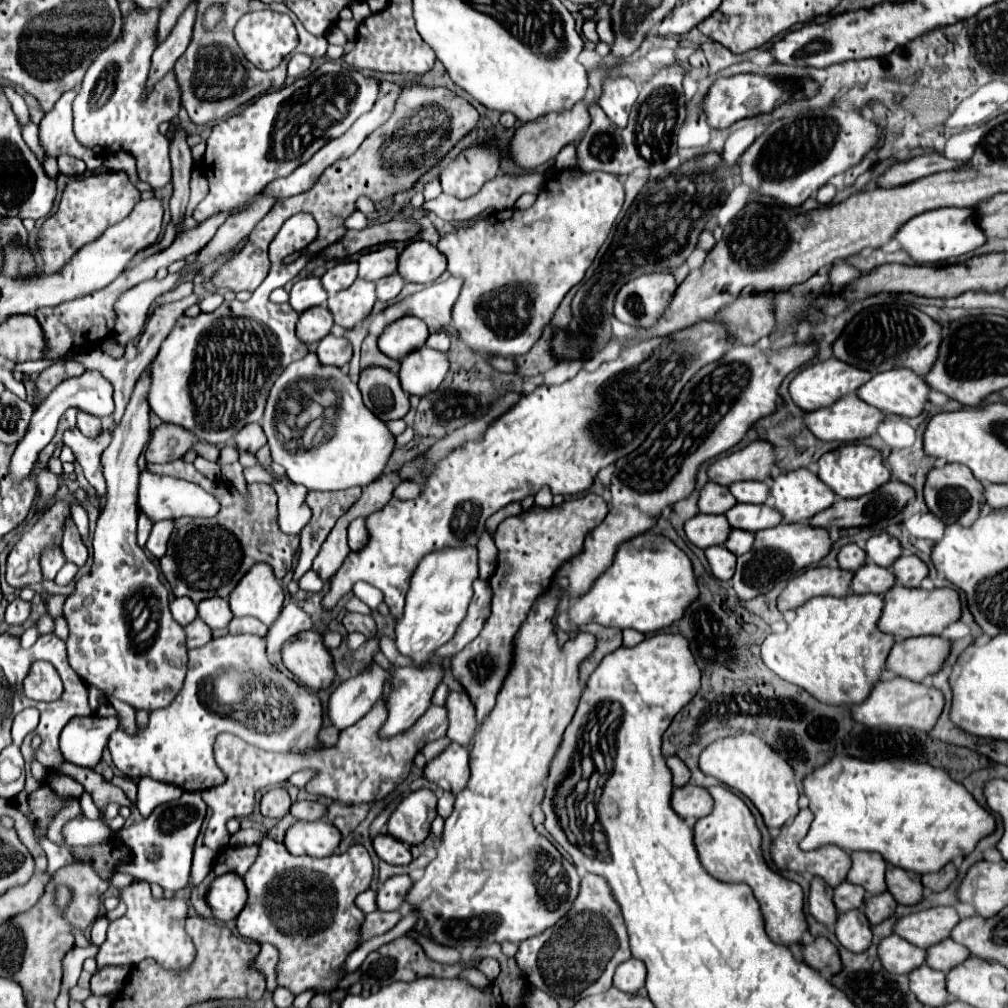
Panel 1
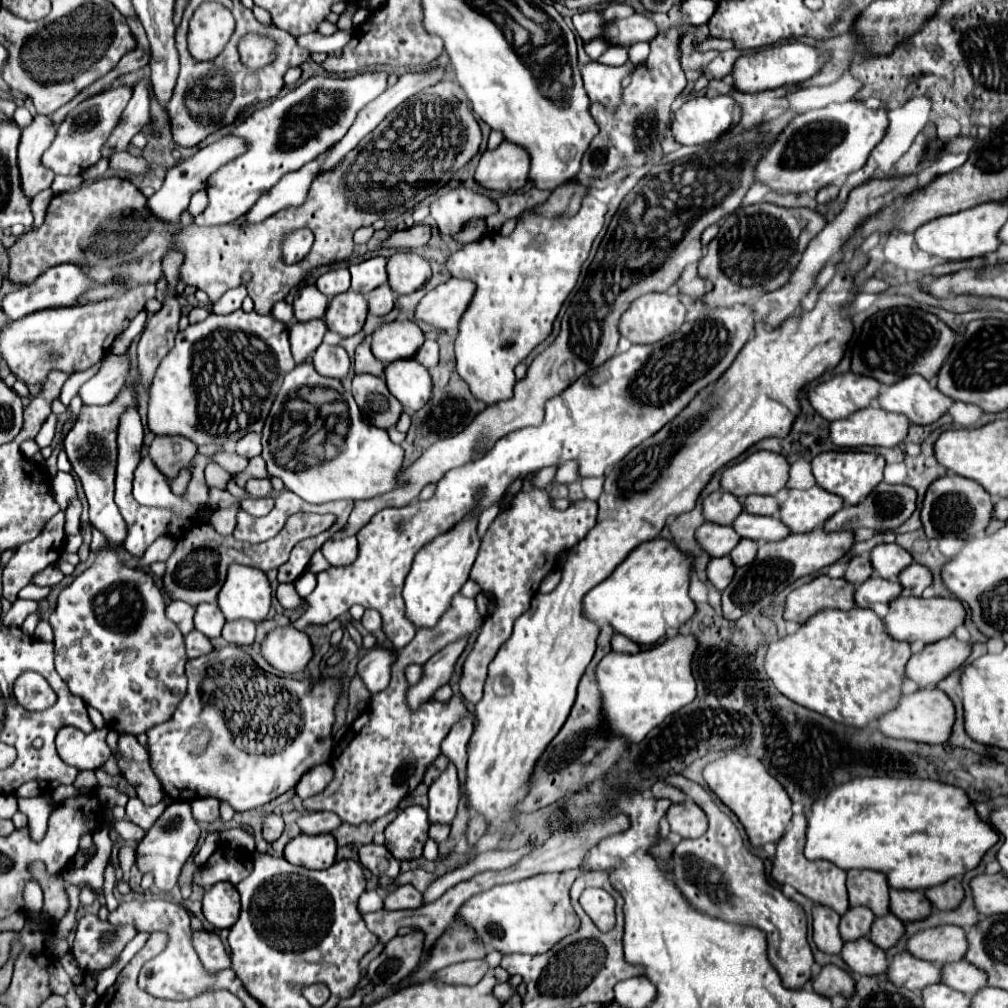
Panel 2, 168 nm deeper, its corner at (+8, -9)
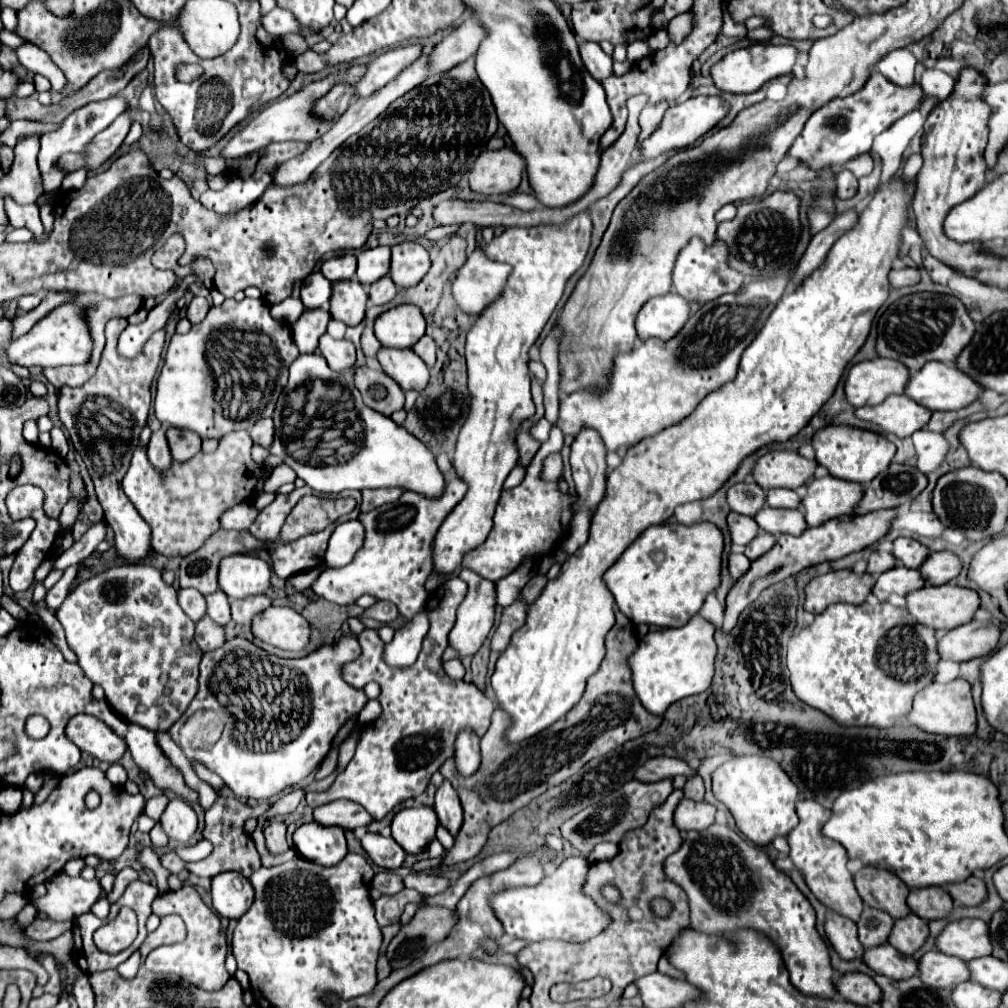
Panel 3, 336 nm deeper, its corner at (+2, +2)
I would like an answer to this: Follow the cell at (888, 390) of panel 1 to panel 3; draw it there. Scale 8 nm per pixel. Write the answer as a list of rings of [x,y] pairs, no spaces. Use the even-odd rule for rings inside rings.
[[[928,361],[928,365],[924,365],[920,371],[912,373],[904,393],[914,399],[916,403],[924,405],[930,411],[956,411],[962,409],[966,405],[970,405],[972,401],[976,401],[978,393],[982,391],[980,385],[976,385],[972,379],[964,377],[964,373],[960,373],[960,369],[956,369],[954,365],[948,367],[940,361]]]

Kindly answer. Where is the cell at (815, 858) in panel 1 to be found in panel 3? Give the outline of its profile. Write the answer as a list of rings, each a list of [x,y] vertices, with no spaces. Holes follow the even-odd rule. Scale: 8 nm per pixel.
[[[804,799],[804,801],[798,801],[796,811],[798,811],[800,823],[786,837],[788,845],[790,845],[790,859],[792,859],[794,867],[804,875],[806,885],[810,887],[810,891],[814,893],[814,897],[820,903],[824,903],[828,909],[832,909],[836,913],[840,911],[840,915],[850,917],[852,921],[858,921],[864,903],[862,903],[860,895],[856,893],[852,873],[846,869],[846,861],[848,861],[846,849],[838,841],[832,841],[820,833],[820,825],[824,825],[824,821],[826,821],[824,807],[816,801]]]

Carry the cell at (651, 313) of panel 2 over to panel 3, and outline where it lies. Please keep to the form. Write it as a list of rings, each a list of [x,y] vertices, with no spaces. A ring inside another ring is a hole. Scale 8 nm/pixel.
[[[666,293],[648,299],[636,317],[638,337],[644,341],[648,337],[672,339],[688,321],[690,303],[678,293]]]

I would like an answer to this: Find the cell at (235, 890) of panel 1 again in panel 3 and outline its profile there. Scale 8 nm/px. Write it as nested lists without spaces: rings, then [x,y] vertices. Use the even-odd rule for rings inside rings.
[[[220,873],[212,879],[212,907],[220,917],[240,919],[252,905],[254,889],[240,873]]]

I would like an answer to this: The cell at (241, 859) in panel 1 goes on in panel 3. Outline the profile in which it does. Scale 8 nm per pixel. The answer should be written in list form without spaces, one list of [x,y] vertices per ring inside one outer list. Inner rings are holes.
[[[218,795],[218,799],[214,801],[214,805],[206,811],[206,827],[204,827],[204,837],[208,841],[212,841],[214,851],[206,859],[202,859],[198,863],[184,863],[182,859],[168,859],[168,853],[166,853],[162,857],[162,865],[170,873],[180,873],[182,869],[188,869],[190,873],[194,873],[198,877],[214,877],[214,875],[224,873],[224,871],[238,871],[244,877],[250,877],[250,873],[254,873],[260,867],[260,855],[258,855],[258,851],[254,847],[254,841],[244,831],[244,821],[248,817],[260,817],[266,809],[268,809],[268,805],[250,807],[250,805],[242,805],[234,797]]]

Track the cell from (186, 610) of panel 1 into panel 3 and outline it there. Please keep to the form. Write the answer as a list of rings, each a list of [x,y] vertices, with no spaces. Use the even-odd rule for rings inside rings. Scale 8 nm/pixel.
[[[180,589],[178,591],[178,603],[182,607],[182,611],[192,619],[192,621],[200,621],[206,615],[206,601],[204,595],[196,589]]]

